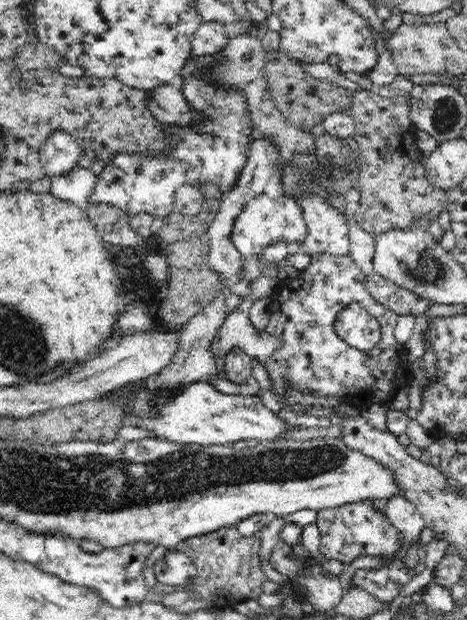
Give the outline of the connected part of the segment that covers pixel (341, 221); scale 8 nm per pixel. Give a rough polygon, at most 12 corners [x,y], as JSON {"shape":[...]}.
{"shape":[[300,192],[310,256],[349,254],[349,220],[318,192]]}

